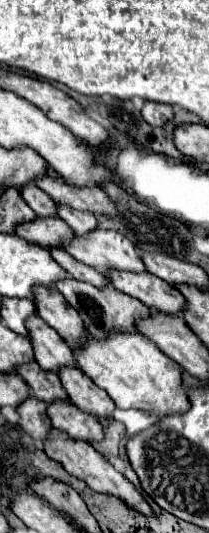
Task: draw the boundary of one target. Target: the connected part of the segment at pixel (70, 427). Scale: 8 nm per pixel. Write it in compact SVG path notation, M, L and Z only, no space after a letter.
M69 399L51 401L47 405L47 417L51 419L55 429L69 433L73 439L81 439L87 443L103 439L103 429L97 417L91 417L91 413L83 413L79 407L71 405Z

